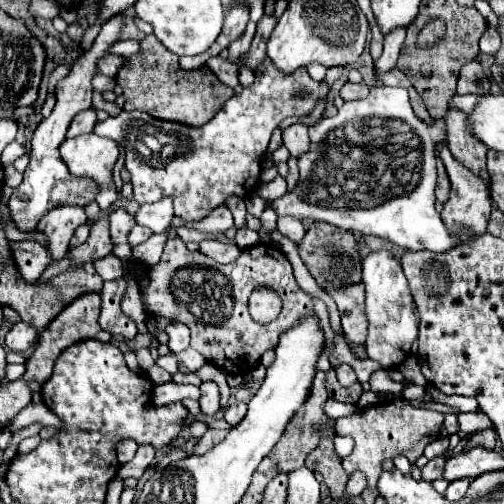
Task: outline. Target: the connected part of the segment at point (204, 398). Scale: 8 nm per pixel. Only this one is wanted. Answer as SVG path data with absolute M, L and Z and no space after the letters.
M204 381L200 385L200 391L202 391L202 395L200 395L198 403L202 407L202 413L204 415L218 413L218 409L220 409L220 389L218 389L218 385L214 381Z

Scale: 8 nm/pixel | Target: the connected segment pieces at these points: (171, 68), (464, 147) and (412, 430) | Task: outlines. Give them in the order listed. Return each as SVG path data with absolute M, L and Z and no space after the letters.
M146 35L140 41L140 51L136 55L124 57L124 65L116 73L116 83L122 87L122 95L126 99L124 111L140 109L156 119L190 127L206 125L222 109L224 101L234 95L234 91L222 85L206 67L184 71L178 65L178 55L170 53L154 35Z
M448 109L446 125L448 125L448 149L452 157L460 161L466 169L470 169L474 175L484 179L484 183L490 187L490 177L486 171L488 149L480 145L480 141L474 141L470 133L466 133L466 113L458 109Z
M396 397L380 401L376 407L370 409L358 409L348 417L338 419L336 433L350 435L354 439L352 453L342 459L342 467L346 469L346 473L364 471L368 477L368 487L372 489L376 487L376 481L382 473L384 459L394 459L396 455L404 455L408 457L410 463L414 463L424 453L424 447L440 437L440 425L444 421L444 415L428 409L430 403L434 403L430 397L426 397L426 401L422 401L420 405L412 405L412 401Z

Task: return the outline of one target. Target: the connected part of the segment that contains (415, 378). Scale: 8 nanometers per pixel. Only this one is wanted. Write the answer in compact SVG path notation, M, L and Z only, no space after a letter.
M409 356L399 367L399 371L413 384L422 386L424 388L429 384L425 377L422 375L420 365L416 357Z

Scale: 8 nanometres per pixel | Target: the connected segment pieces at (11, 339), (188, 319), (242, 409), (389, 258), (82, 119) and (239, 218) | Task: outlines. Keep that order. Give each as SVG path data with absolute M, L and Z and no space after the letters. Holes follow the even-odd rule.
M18 321L8 333L6 333L6 347L10 351L26 351L30 349L38 339L38 331L32 325L26 325L24 321Z
M170 239L164 247L158 265L148 269L150 285L144 295L154 315L170 321L180 321L190 327L194 347L208 363L220 367L230 375L244 375L268 349L276 349L280 335L294 327L300 319L314 313L312 297L302 291L292 275L292 265L276 245L254 245L244 249L238 261L222 265L214 259L192 253L180 239ZM256 287L268 287L282 299L282 311L278 319L268 325L252 321L248 313L248 297Z
M246 403L228 405L228 409L224 411L224 419L226 419L226 423L230 423L230 425L234 427L234 425L238 425L238 423L244 419L246 411L248 411L248 405L246 405Z
M390 251L368 253L362 261L362 281L366 285L366 317L368 317L368 357L388 369L396 369L412 349L418 335L418 323L412 311L412 295L402 273L400 261Z
M94 109L80 111L80 113L74 117L74 121L72 121L72 125L70 125L66 137L86 135L86 133L90 133L90 131L94 129L94 125L96 125L96 111L94 111Z
M232 195L226 200L225 204L233 215L235 227L245 227L247 210L244 200L239 198L238 196Z

